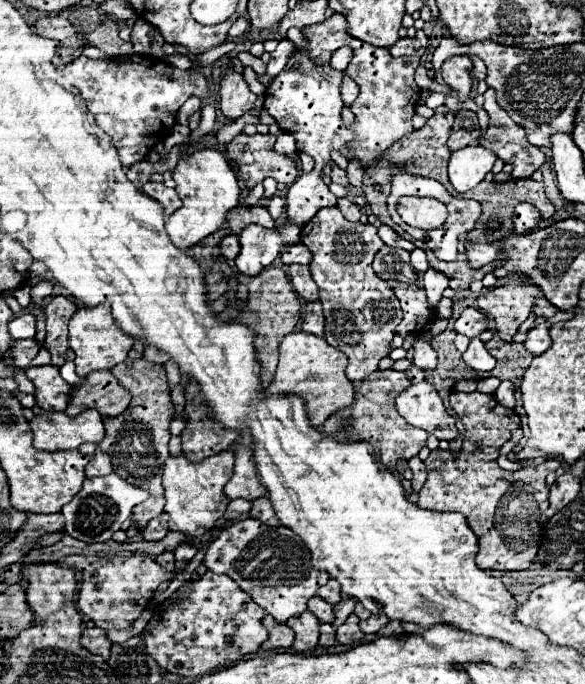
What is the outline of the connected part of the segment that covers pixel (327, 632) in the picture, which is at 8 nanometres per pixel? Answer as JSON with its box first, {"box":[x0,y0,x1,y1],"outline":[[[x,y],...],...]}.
{"box":[321,624,335,646],"outline":[[[321,624],[321,646],[333,646],[335,644],[335,628],[331,624]]]}

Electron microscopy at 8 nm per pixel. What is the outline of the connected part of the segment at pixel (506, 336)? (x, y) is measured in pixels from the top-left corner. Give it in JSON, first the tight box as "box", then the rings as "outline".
{"box":[477,278,541,342],"outline":[[[523,278],[481,292],[477,296],[477,304],[489,318],[495,320],[495,330],[501,340],[511,342],[511,338],[517,334],[517,328],[527,320],[531,308],[541,296],[541,288]]]}

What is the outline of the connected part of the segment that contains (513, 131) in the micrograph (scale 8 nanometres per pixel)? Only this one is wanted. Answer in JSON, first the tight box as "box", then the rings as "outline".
{"box":[479,88,545,178],"outline":[[[487,88],[487,92],[483,94],[483,98],[485,98],[483,108],[487,110],[491,122],[489,122],[487,132],[479,138],[479,144],[485,146],[485,148],[489,148],[489,150],[491,150],[497,158],[501,158],[503,162],[513,164],[513,174],[511,174],[513,178],[531,178],[531,174],[533,174],[537,168],[543,166],[545,154],[543,154],[537,146],[529,144],[529,140],[527,140],[527,136],[525,136],[525,130],[523,130],[519,124],[515,124],[515,122],[509,118],[509,114],[497,104],[497,100],[495,100],[495,90]]]}

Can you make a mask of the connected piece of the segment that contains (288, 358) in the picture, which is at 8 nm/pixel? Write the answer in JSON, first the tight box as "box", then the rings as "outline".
{"box":[267,332,357,428],"outline":[[[291,332],[281,344],[279,344],[279,364],[277,372],[267,388],[267,394],[301,394],[307,412],[311,418],[311,424],[319,428],[333,412],[351,406],[357,392],[353,390],[353,384],[349,378],[345,378],[345,366],[349,360],[341,350],[329,346],[325,338],[305,332]]]}

